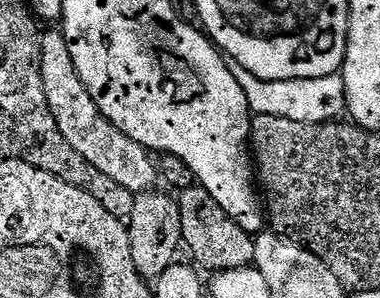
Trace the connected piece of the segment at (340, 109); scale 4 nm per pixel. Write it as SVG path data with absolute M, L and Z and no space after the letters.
M234 65L233 71L236 83L240 83L240 87L244 87L244 95L248 95L251 114L276 115L280 119L296 119L296 123L324 123L337 121L347 112L346 88L341 72L324 75L320 79L265 81L239 65Z

